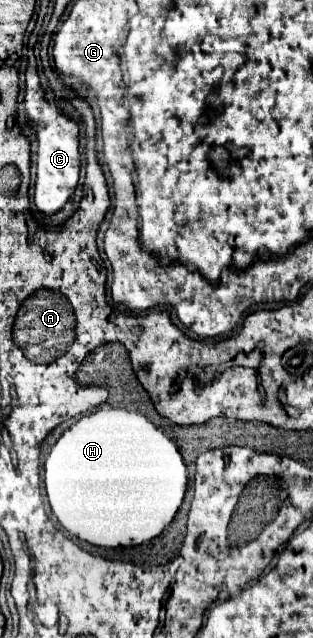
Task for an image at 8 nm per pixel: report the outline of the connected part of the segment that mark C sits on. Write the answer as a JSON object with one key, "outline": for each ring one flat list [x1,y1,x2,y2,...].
{"outline":[[28,77,24,105,26,105,26,115,34,123,36,137,38,137,38,179,36,179,36,187,34,187,34,203,42,213,52,215,62,209,62,205,72,197,72,193,78,185,78,177,80,177,78,135,80,135,80,129,74,119,70,119,56,105,48,103,44,99,44,91,40,87,38,77,34,77,34,79]]}

